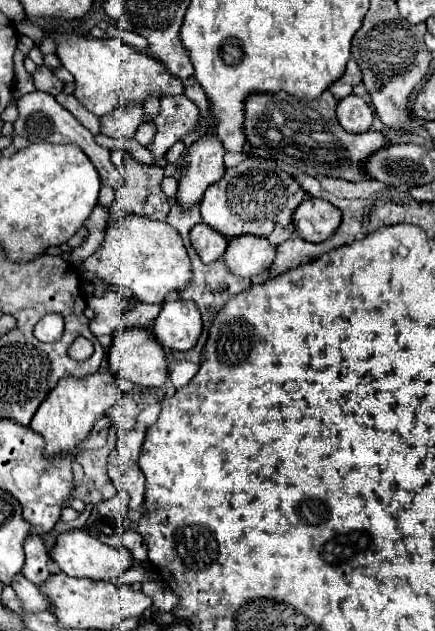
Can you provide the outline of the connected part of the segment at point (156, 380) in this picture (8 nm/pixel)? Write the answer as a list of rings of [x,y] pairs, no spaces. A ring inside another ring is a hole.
[[[123,328],[115,332],[115,340],[109,352],[109,364],[115,374],[123,380],[129,380],[133,386],[141,388],[159,388],[167,380],[167,364],[165,364],[165,350],[155,344],[147,330],[131,330]]]

